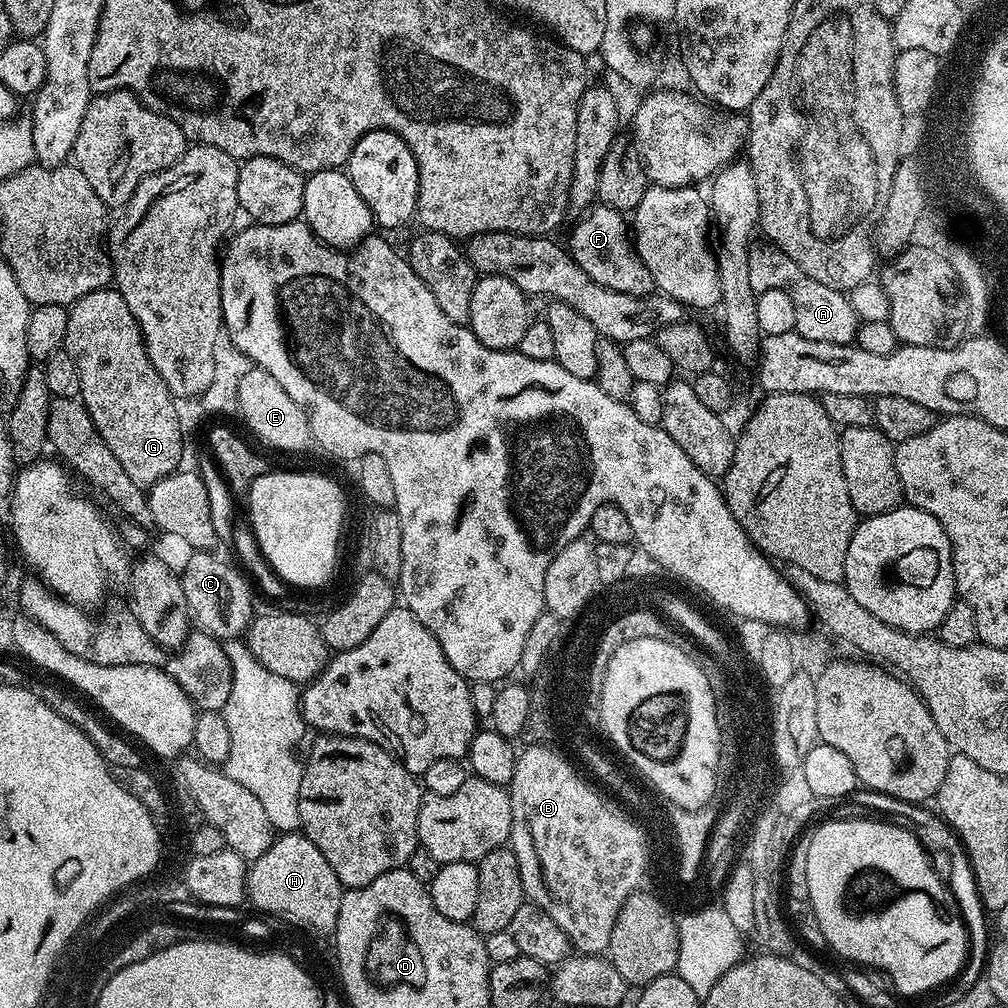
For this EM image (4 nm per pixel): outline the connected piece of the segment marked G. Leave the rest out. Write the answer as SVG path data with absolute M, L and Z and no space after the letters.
M115 287L94 290L68 308L63 351L68 352L78 366L80 400L93 419L98 434L110 446L111 453L118 458L126 474L143 489L148 490L160 479L177 471L182 464L186 436L179 428L175 399L146 354L140 323L134 318L134 314L130 314L130 306L126 306L122 294Z

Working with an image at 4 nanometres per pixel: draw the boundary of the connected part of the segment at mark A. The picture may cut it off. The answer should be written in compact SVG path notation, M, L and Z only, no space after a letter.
M764 242L761 248L749 247L750 278L753 282L770 281L773 288L785 288L794 298L794 314L796 330L802 338L810 338L814 342L834 342L850 344L856 339L858 321L850 306L847 295L841 289L822 286L822 282L814 282L786 253L771 243Z

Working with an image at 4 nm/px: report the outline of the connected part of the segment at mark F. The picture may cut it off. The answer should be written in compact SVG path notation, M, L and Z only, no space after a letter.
M597 203L581 216L584 217L572 228L572 237L566 240L574 262L578 262L578 266L582 266L582 270L586 270L586 274L590 274L590 278L594 278L600 286L635 296L649 295L654 288L650 270L646 270L642 258L636 253L634 236L625 213Z

